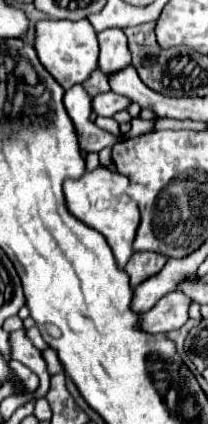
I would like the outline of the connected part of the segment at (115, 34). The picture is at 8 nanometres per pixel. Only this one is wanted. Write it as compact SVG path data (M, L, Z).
M105 29L101 33L97 33L99 37L99 47L101 47L101 55L99 55L99 69L105 75L111 75L127 65L131 65L131 53L127 47L127 37L123 33L123 29Z

